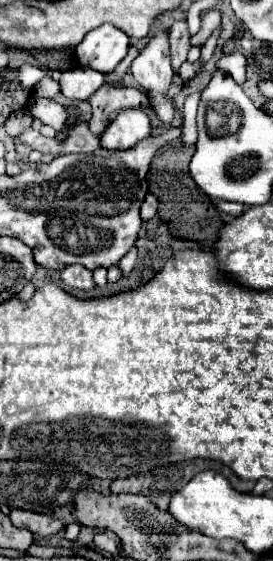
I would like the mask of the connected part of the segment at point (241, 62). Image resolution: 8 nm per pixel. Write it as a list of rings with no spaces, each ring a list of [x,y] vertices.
[[[232,53],[232,55],[222,55],[218,59],[220,67],[226,67],[226,71],[232,73],[232,77],[242,85],[246,81],[246,57],[240,53]]]

